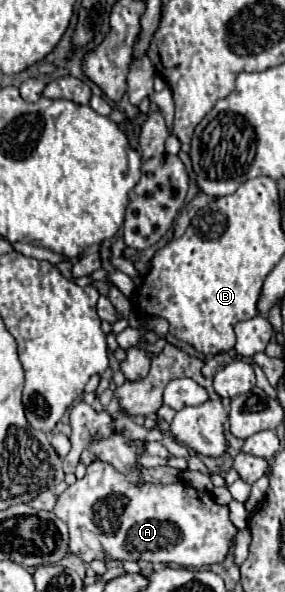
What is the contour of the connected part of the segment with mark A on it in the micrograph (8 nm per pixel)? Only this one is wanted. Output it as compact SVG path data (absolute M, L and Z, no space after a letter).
M92 462L92 466L86 468L84 478L76 480L72 486L68 486L60 496L52 510L60 520L68 524L68 536L70 536L70 550L74 556L82 558L84 562L92 560L142 560L144 556L154 554L154 562L162 564L180 564L180 566L192 566L202 568L216 562L224 562L230 542L236 536L236 526L230 522L228 506L220 506L212 500L210 492L198 492L186 482L172 482L172 484L134 484L124 478L114 466L108 466L108 462Z

